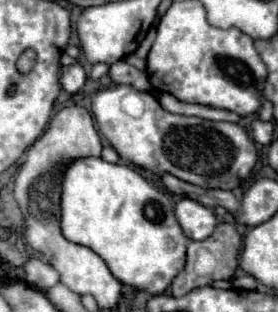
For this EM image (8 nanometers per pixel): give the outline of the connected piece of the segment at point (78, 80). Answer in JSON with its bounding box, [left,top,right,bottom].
[61,64,87,94]

